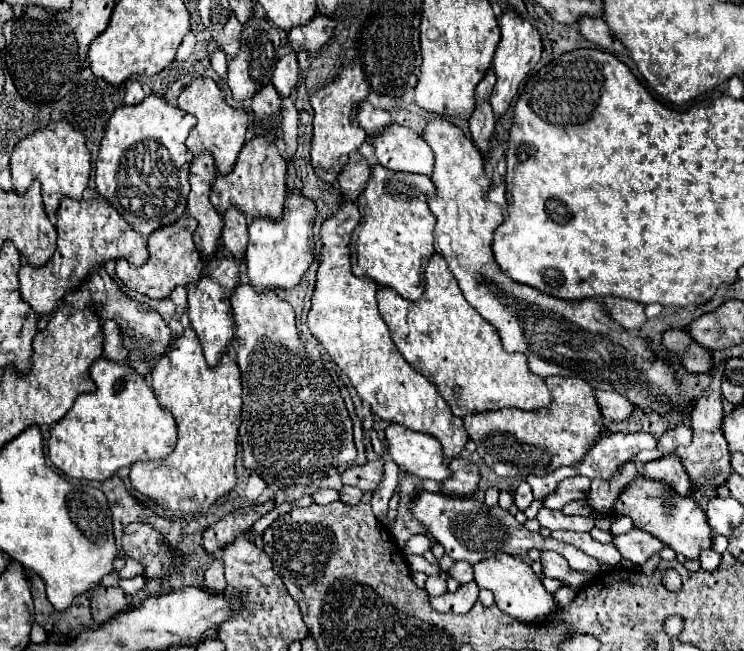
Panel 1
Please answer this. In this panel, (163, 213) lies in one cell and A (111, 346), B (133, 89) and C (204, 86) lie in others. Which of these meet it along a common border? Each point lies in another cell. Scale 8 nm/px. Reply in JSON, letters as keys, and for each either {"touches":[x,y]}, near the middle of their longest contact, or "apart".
{"A":"apart","B":{"touches":[136,103]},"C":{"touches":[191,129]}}

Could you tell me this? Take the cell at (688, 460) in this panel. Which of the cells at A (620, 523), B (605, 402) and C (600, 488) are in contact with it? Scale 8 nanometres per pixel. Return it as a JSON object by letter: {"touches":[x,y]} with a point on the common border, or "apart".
{"A":"apart","B":"apart","C":"apart"}

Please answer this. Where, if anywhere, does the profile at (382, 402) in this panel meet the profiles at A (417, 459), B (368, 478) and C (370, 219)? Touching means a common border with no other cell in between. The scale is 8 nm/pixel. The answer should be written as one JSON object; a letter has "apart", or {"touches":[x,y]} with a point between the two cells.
{"A":{"touches":[424,433]},"B":"apart","C":{"touches":[349,250]}}

